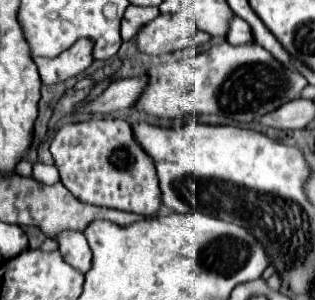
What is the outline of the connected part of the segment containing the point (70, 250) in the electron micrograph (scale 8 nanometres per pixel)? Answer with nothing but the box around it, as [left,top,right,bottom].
[58,232,92,274]

